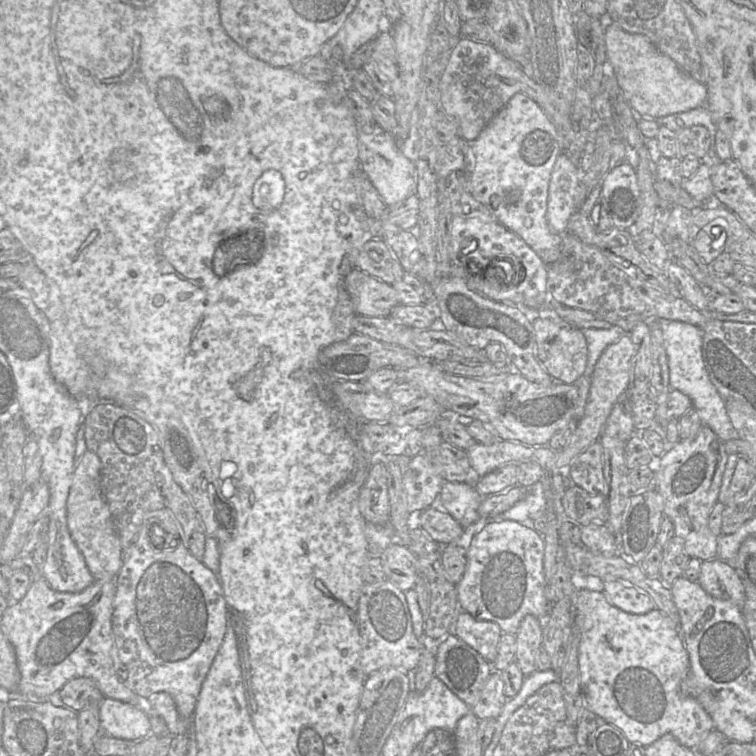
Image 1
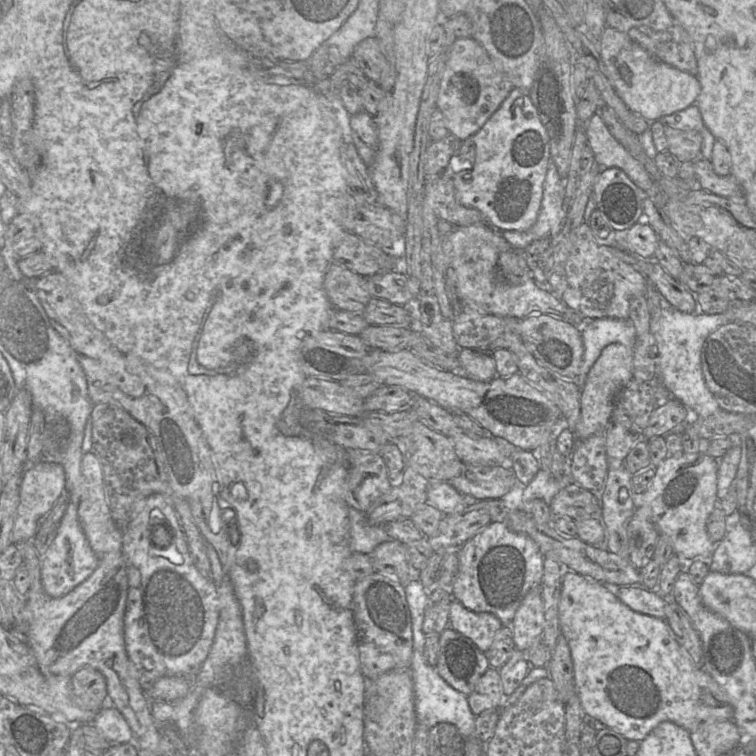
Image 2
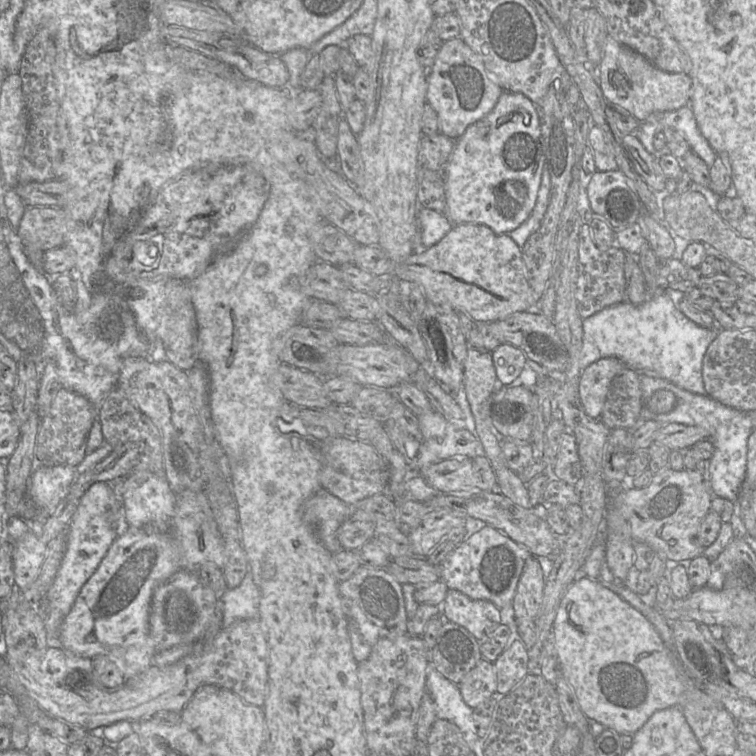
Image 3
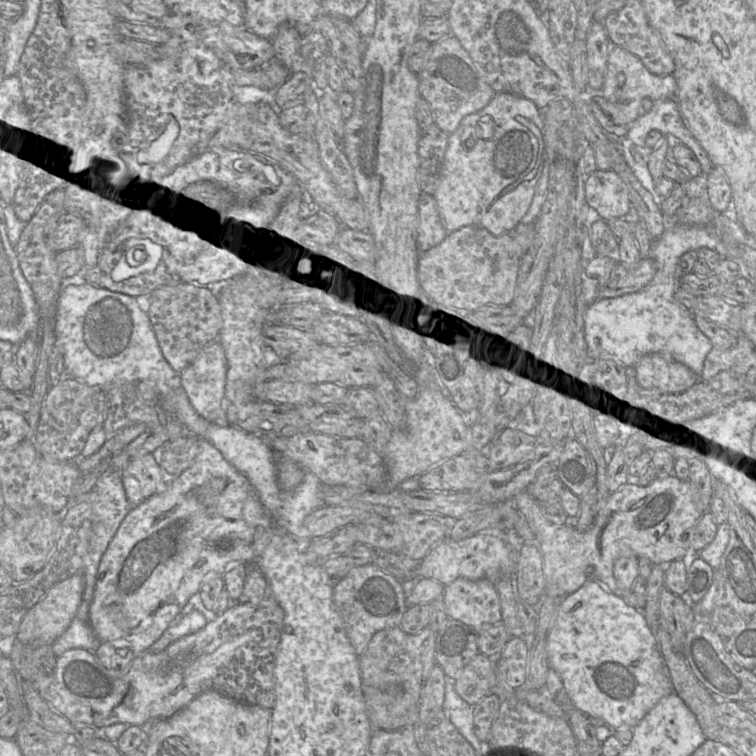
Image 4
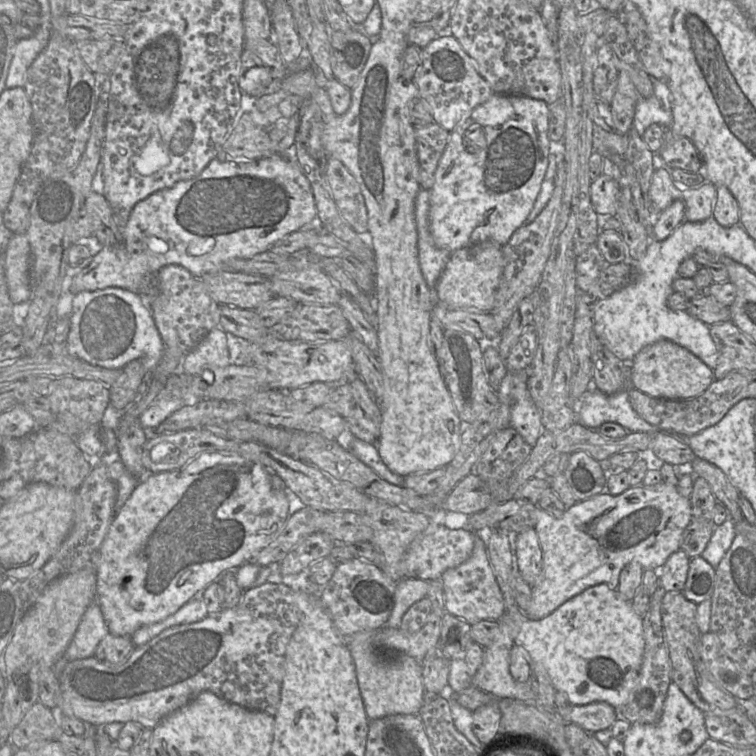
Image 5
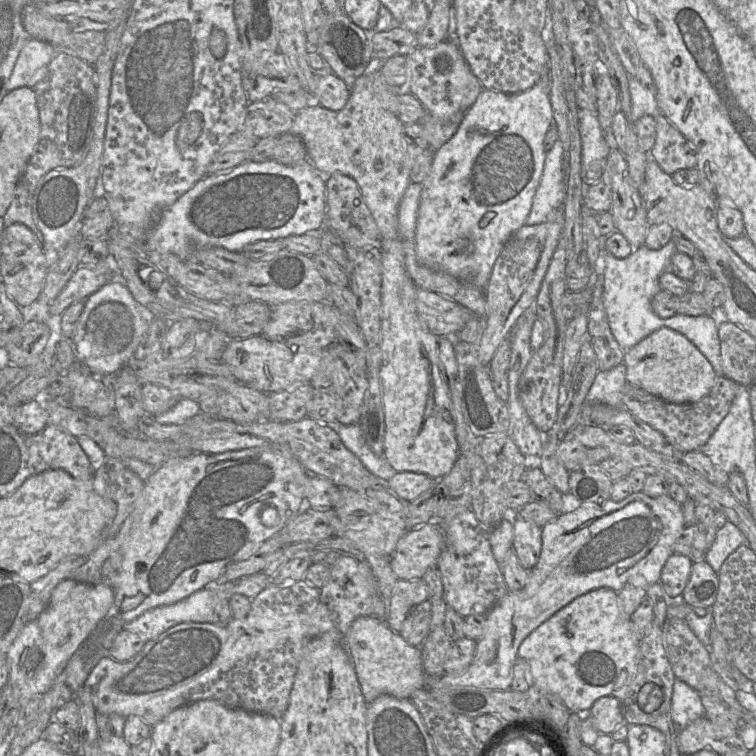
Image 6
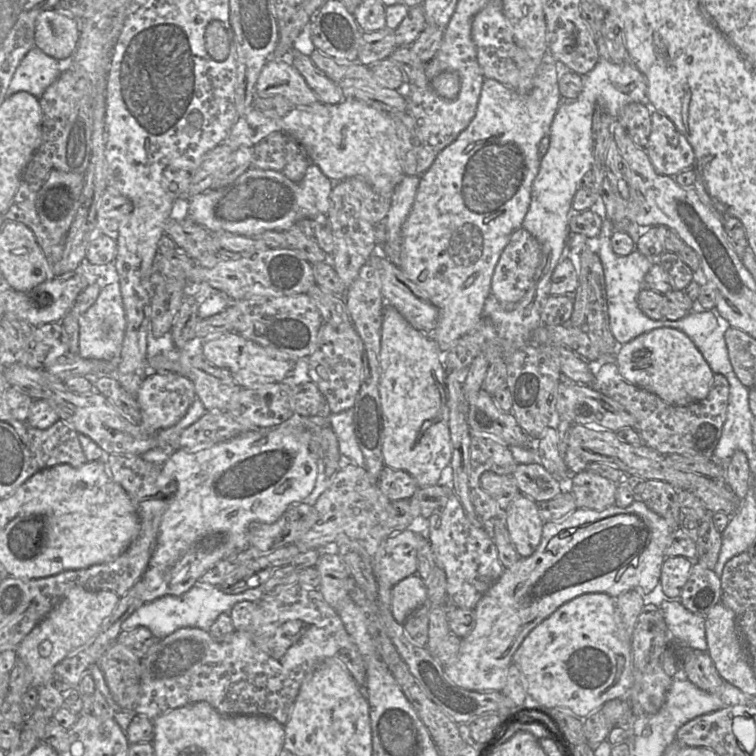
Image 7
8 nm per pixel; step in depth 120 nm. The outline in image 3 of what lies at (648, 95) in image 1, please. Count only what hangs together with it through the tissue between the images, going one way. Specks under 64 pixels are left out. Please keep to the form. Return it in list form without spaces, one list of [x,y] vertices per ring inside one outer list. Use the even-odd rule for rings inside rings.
[[[609,34],[605,40],[604,53],[598,67],[598,82],[609,104],[624,108],[639,122],[645,121],[652,113],[675,111],[689,105],[693,88],[690,74],[661,70]]]

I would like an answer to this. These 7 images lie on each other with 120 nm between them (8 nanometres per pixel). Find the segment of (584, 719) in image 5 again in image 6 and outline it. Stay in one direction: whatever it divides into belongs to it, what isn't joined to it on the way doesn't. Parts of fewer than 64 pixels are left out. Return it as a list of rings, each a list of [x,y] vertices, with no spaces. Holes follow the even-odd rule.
[[[612,696],[598,698],[589,710],[593,727],[599,734],[611,735],[624,724],[622,702]]]

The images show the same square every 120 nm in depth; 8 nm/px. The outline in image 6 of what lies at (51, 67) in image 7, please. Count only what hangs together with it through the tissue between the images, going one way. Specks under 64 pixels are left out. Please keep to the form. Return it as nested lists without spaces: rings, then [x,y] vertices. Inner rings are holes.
[[[30,39],[21,49],[7,82],[7,93],[19,87],[34,88],[46,75],[51,60],[58,53],[48,42]]]

